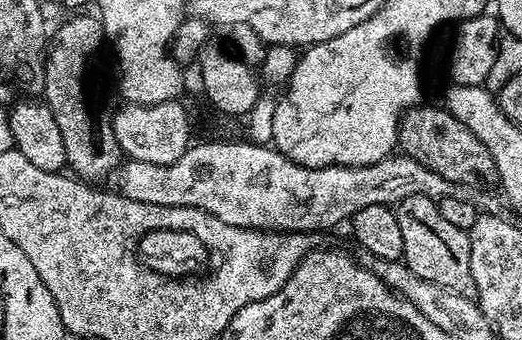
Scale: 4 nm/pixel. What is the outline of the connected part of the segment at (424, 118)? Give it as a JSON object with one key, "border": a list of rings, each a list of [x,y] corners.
{"border":[[[441,105],[411,106],[402,116],[398,124],[397,149],[403,155],[420,164],[424,168],[432,168],[432,172],[440,172],[449,182],[465,186],[485,187],[486,182],[494,182],[497,166],[493,163],[492,154],[454,115]]]}

